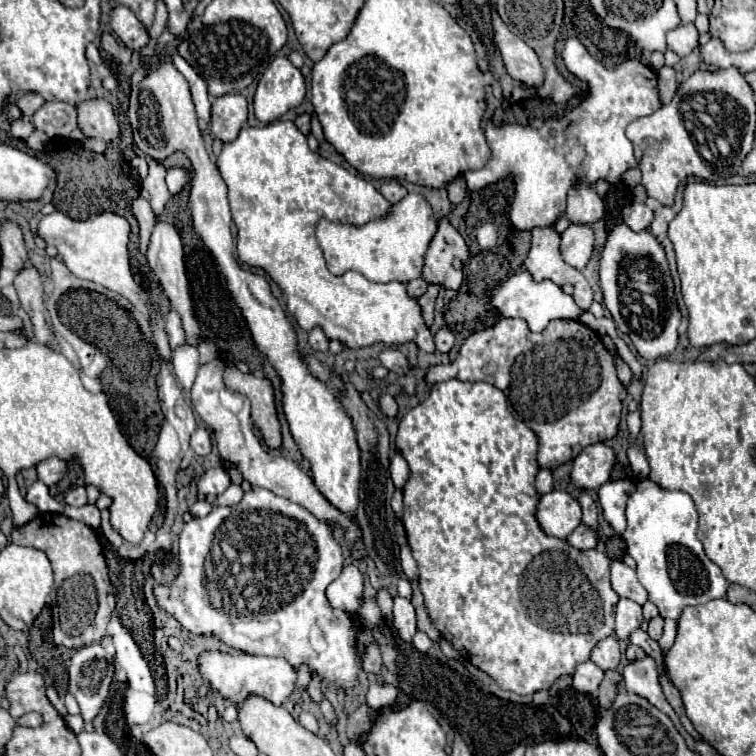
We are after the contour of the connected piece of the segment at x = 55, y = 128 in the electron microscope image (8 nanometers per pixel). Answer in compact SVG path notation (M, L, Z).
M46 102L38 112L34 112L32 122L38 130L54 136L70 136L76 124L76 108L70 102Z

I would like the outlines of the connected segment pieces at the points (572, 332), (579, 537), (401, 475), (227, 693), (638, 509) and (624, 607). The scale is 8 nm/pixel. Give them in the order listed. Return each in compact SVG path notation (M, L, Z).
M502 318L498 324L478 330L470 334L454 362L448 366L432 366L426 374L426 380L430 384L450 380L450 378L460 378L464 382L478 382L478 380L488 380L482 374L484 364L492 360L500 366L500 374L490 380L496 388L504 390L506 396L516 394L516 414L526 422L530 430L536 432L538 436L538 464L544 468L556 468L574 456L588 444L596 444L602 440L608 440L616 434L618 422L620 422L620 412L622 412L622 400L626 398L626 388L616 376L616 368L612 364L612 356L604 348L602 340L594 330L584 326L580 320L550 320L550 324L542 332L530 332L526 320L520 318Z
M580 524L568 538L566 538L574 548L580 548L580 550L588 550L588 548L596 548L600 544L600 536L594 528L586 526L586 524Z
M394 454L394 458L390 460L390 474L392 474L392 480L394 480L396 488L402 488L404 482L408 480L410 470L408 470L406 460L400 454Z
M204 652L200 658L200 674L224 696L230 698L234 704L240 704L246 696L258 694L268 698L274 704L284 704L296 688L296 670L284 658L272 656L232 656L224 652Z
M640 480L628 500L626 518L628 528L622 538L628 554L636 560L640 582L648 590L650 602L658 606L662 618L678 620L686 606L706 604L726 596L726 578L704 554L702 542L696 538L698 512L690 494L658 488L652 480Z
M620 598L618 606L616 606L616 636L618 636L618 640L628 642L630 634L634 630L638 630L642 622L644 622L642 606L634 604L632 600Z

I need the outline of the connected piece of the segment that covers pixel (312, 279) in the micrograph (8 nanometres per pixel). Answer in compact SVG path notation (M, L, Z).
M274 120L260 128L242 128L240 136L234 142L224 144L216 164L228 186L232 220L238 228L238 260L246 266L264 270L272 278L272 282L282 290L286 298L288 312L294 316L302 330L310 332L312 328L322 328L328 340L338 340L346 348L364 348L372 344L392 346L414 342L424 352L436 350L432 332L424 322L418 298L408 294L404 282L376 284L352 270L344 272L342 276L336 276L326 266L322 248L316 238L316 226L320 220L364 226L372 220L390 214L392 204L368 180L312 152L306 144L306 136L290 120Z

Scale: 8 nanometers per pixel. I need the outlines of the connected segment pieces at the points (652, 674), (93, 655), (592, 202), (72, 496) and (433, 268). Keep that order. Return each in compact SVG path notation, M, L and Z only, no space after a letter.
M646 656L646 660L636 660L636 662L628 662L628 666L624 666L624 682L628 692L638 694L642 698L646 698L652 706L656 706L658 710L662 710L664 714L670 716L670 720L674 722L674 726L678 728L678 732L686 738L686 744L690 750L695 751L694 738L682 728L674 708L668 704L668 700L664 698L664 692L658 684L658 672L656 672L656 664L652 658Z
M98 642L84 646L70 658L68 676L68 692L76 696L82 718L92 722L102 710L110 692L114 678L112 654Z
M580 182L574 188L570 188L566 214L568 214L570 222L582 222L582 224L590 224L590 222L596 222L598 218L602 218L604 204L602 204L602 198L598 196L598 192L594 190L594 186Z
M84 486L70 488L70 490L66 492L64 502L70 504L70 506L84 506L84 504L86 504L86 488L84 488Z
M442 220L426 252L426 264L422 276L428 282L438 282L446 288L458 290L464 278L466 260L468 260L468 246L464 238L448 220Z

